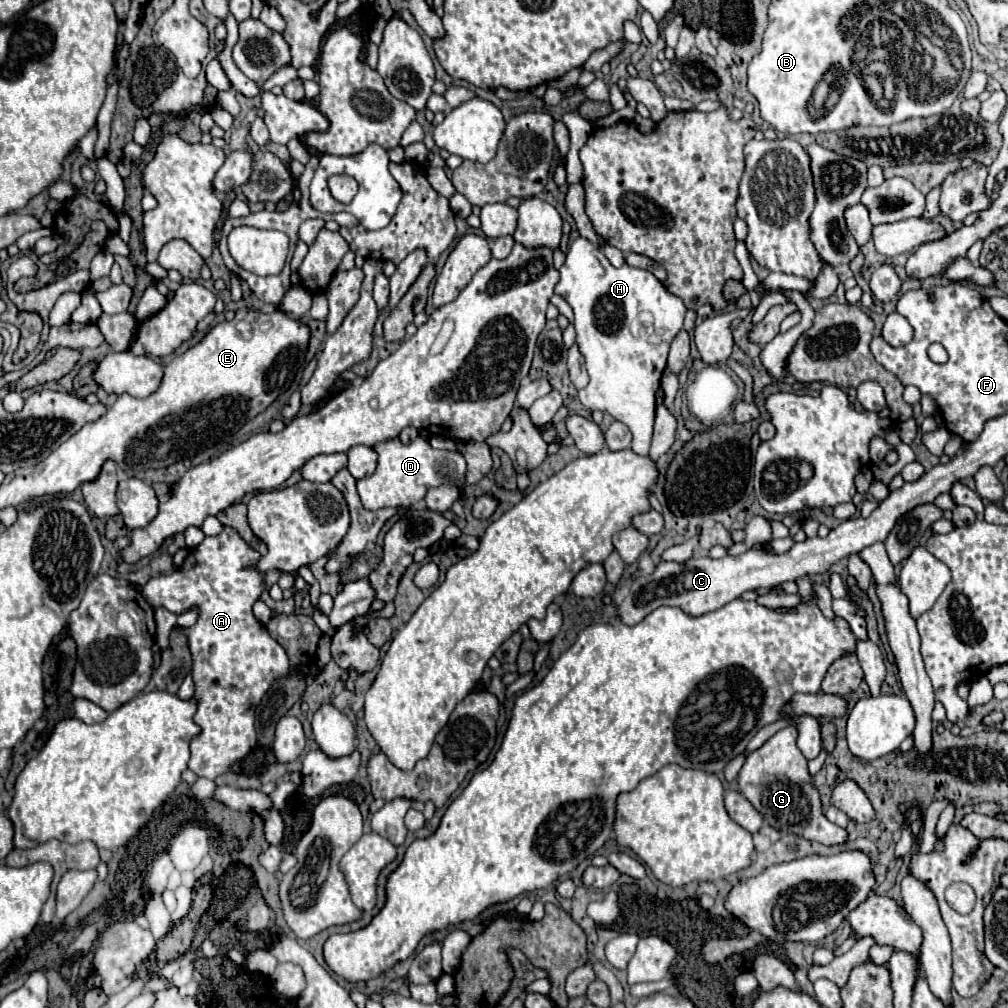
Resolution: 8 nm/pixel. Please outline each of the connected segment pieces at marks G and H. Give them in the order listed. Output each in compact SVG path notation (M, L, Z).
M796 728L776 732L764 746L750 752L738 774L738 784L742 794L776 830L792 832L826 846L844 844L848 840L848 832L828 822L828 818L820 812L820 796L808 774L808 760L796 748Z
M578 236L578 238L570 244L568 254L566 254L566 262L564 262L562 268L560 268L560 282L556 284L554 292L560 294L560 296L564 296L566 302L568 302L568 304L572 306L572 310L574 310L576 344L580 346L580 352L582 352L584 358L586 358L586 368L588 368L588 374L590 374L590 384L580 390L580 402L582 402L584 408L588 408L588 410L608 412L608 414L612 414L616 420L624 422L624 424L630 428L632 436L634 436L634 438L632 438L632 450L634 450L636 454L642 454L642 456L644 456L644 454L648 452L650 440L652 440L652 424L654 424L654 410L656 410L656 390L658 390L658 386L660 386L660 378L662 378L662 372L664 372L664 366L666 366L668 348L670 348L672 338L682 330L682 322L684 322L684 314L686 314L684 302L682 302L678 296L674 296L672 292L668 292L668 288L666 288L660 280L656 280L656 276L652 276L652 272L648 272L648 270L630 268L626 263L621 268L612 268L602 250L600 248L594 248L594 244L592 244L590 240L586 240L586 238L582 238L582 236Z

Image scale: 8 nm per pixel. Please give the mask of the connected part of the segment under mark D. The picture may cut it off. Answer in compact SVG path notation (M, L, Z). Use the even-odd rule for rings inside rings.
M398 438L382 442L382 460L378 460L378 468L372 476L358 480L358 494L362 506L368 510L380 510L388 506L410 506L424 498L424 494L442 484L454 484L458 478L464 476L466 460L458 452L436 450L424 438L416 438L410 444L402 444Z

